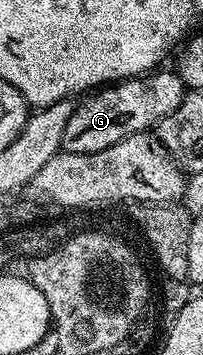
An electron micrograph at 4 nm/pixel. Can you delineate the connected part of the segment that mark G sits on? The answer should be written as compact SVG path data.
M167 67L141 77L129 77L94 95L84 96L76 104L69 123L65 123L62 152L105 151L105 147L113 147L113 143L121 143L121 139L129 135L154 130L159 121L165 119L165 115L173 115L173 111L177 111L184 96L185 86L178 72L171 70L170 73Z

